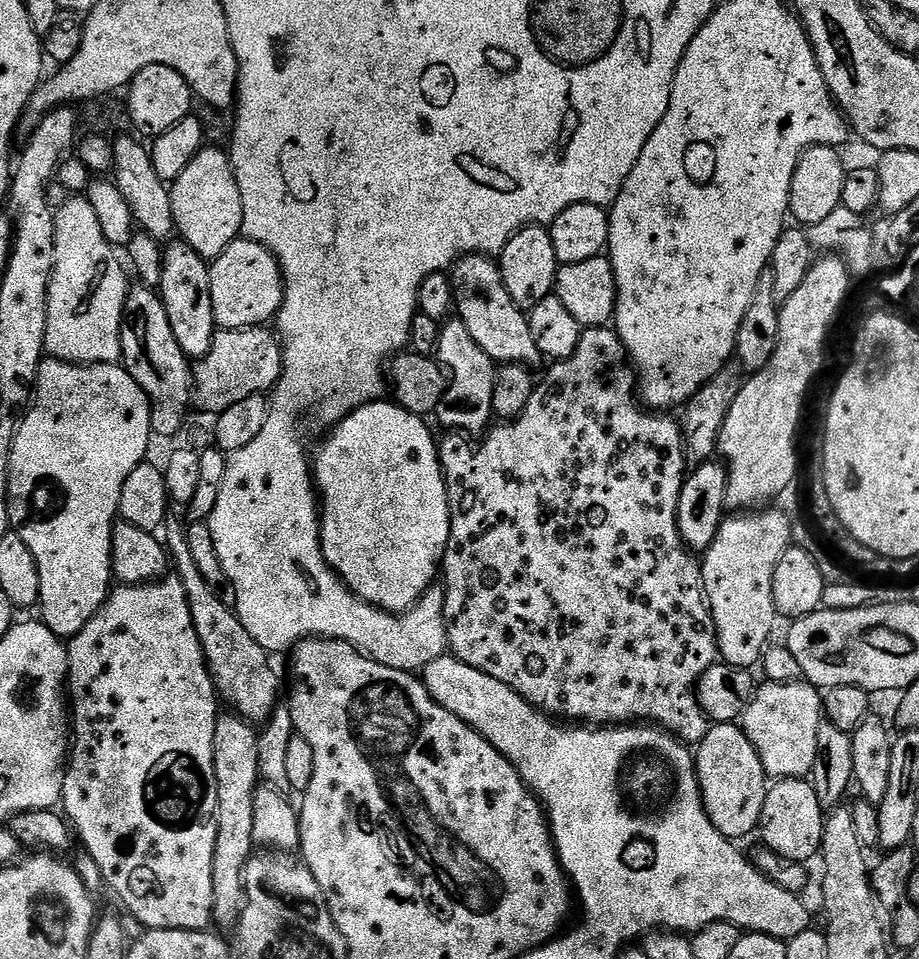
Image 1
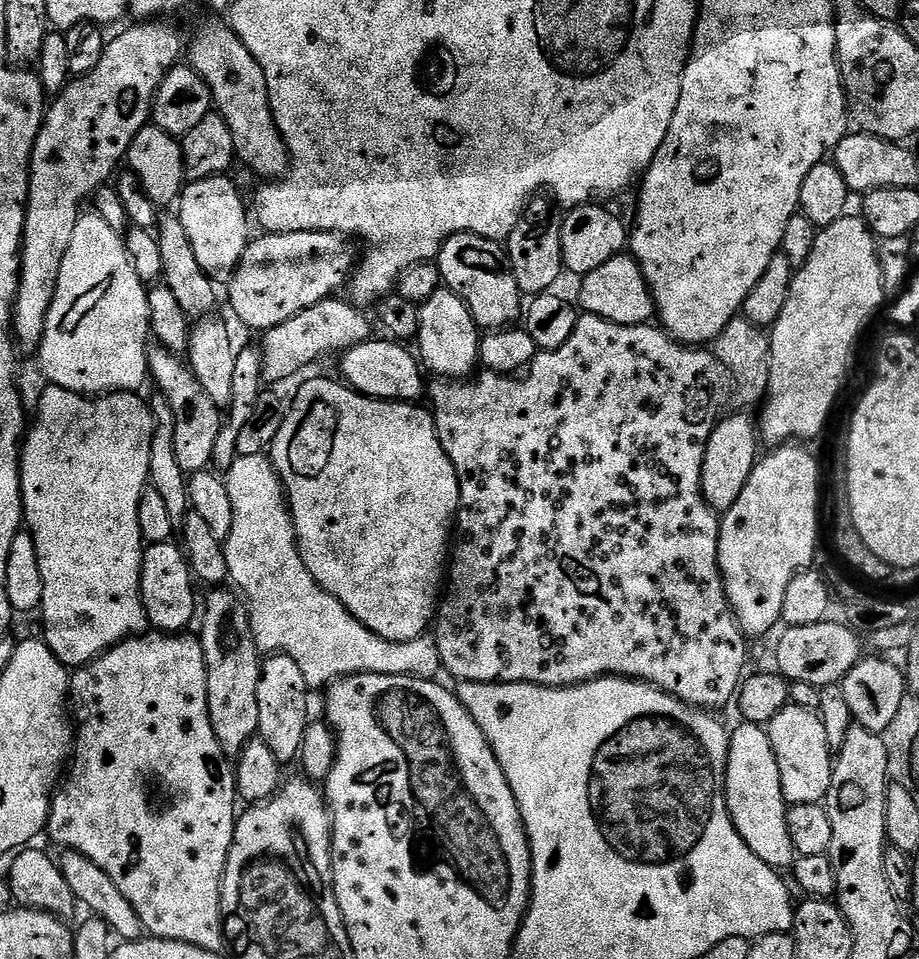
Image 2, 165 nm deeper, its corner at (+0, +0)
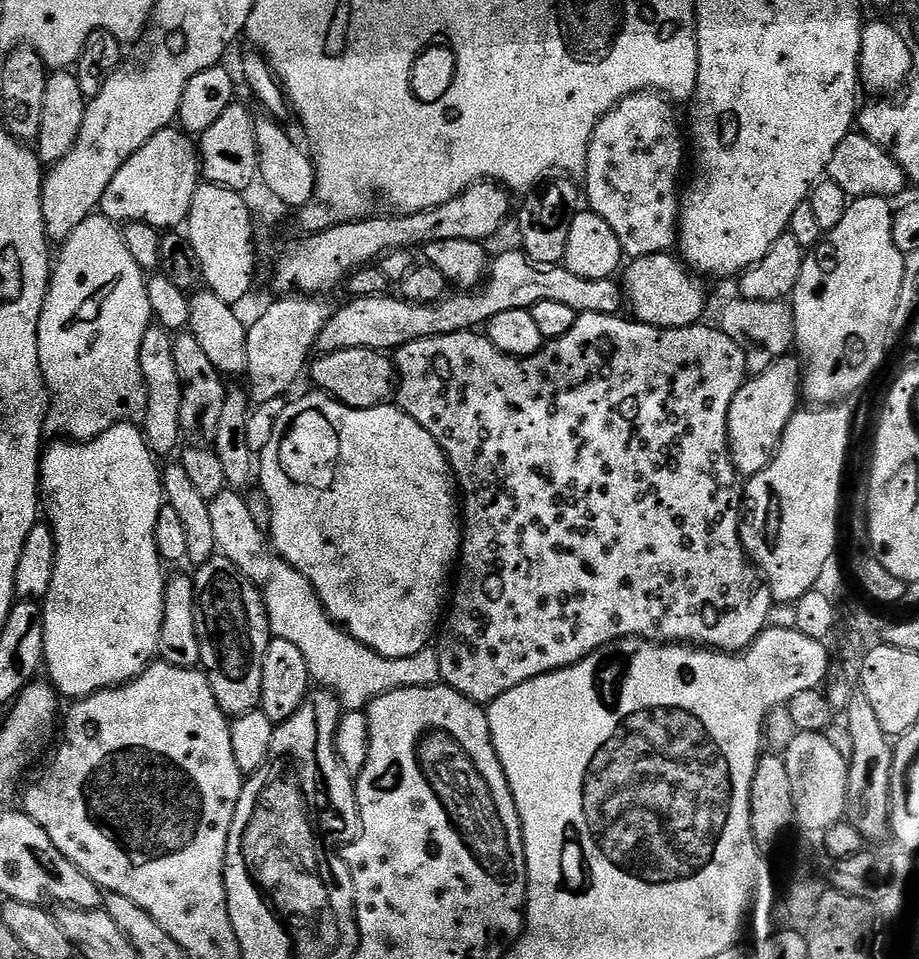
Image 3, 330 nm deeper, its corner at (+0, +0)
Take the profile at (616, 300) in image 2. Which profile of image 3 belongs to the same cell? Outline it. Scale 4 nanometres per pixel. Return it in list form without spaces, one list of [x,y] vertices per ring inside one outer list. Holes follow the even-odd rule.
[[[659,252],[629,259],[623,276],[622,291],[627,307],[632,307],[631,315],[639,323],[655,328],[689,328],[705,319],[704,307],[708,304],[708,296],[704,293],[705,281],[693,275],[675,255]]]

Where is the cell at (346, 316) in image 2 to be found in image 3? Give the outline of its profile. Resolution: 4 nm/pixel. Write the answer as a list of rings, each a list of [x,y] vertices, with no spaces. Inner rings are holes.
[[[523,251],[500,252],[490,260],[490,271],[486,279],[475,290],[460,290],[451,296],[435,300],[433,304],[412,304],[396,294],[349,299],[340,309],[331,313],[329,322],[320,332],[319,343],[328,344],[333,340],[335,350],[347,348],[375,348],[395,350],[415,340],[425,340],[431,336],[445,336],[455,332],[467,332],[487,325],[494,314],[502,310],[531,310],[538,302],[566,302],[575,312],[617,315],[625,307],[626,301],[615,279],[587,280],[570,274],[570,270],[560,264],[535,265]]]

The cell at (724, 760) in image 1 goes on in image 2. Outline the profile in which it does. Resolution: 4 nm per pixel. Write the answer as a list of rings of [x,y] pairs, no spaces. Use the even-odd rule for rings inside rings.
[[[747,722],[740,724],[729,735],[725,772],[727,809],[739,836],[754,850],[756,857],[777,870],[789,869],[795,863],[796,851],[790,842],[788,805],[782,794],[777,758],[765,727]]]

